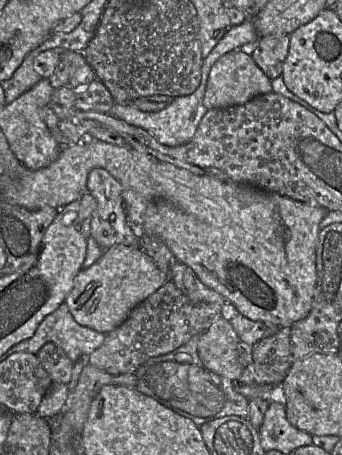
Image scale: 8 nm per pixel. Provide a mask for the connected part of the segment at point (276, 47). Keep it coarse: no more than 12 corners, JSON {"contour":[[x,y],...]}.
{"contour":[[289,35],[259,38],[252,58],[272,81],[282,76]]}

